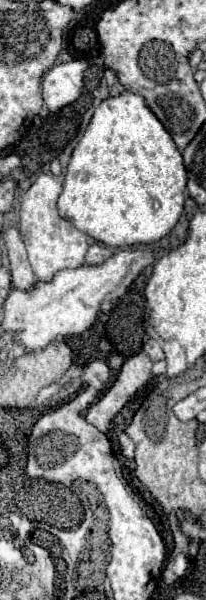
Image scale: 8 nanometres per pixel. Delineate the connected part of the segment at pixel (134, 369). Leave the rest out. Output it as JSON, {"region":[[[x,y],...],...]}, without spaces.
{"region":[[[137,353],[125,359],[113,387],[97,401],[97,405],[91,405],[87,409],[85,419],[91,425],[95,425],[99,431],[107,433],[113,417],[127,405],[127,401],[137,393],[137,389],[143,387],[149,379],[151,379],[151,359],[145,353]]]}

